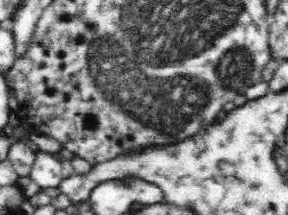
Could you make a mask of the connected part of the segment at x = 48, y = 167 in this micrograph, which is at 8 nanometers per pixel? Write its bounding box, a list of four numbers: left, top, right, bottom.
[29,150,63,193]

